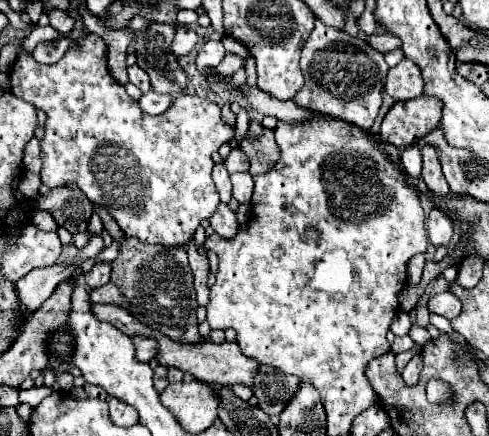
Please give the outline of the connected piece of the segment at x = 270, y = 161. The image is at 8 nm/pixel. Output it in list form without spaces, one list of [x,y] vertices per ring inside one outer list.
[[[250,122],[246,136],[238,140],[238,148],[248,156],[252,176],[268,172],[280,158],[280,148],[274,140],[274,130],[264,128],[260,122]]]

